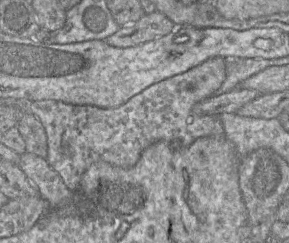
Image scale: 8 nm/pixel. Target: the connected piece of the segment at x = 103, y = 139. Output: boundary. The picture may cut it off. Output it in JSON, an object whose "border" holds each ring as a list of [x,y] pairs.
{"border":[[[217,56],[209,58],[188,71],[152,84],[139,94],[116,108],[99,108],[90,105],[73,105],[57,100],[38,100],[27,103],[27,111],[35,115],[43,125],[47,138],[49,166],[58,173],[63,183],[77,193],[83,173],[97,161],[131,168],[141,157],[142,152],[153,143],[164,141],[180,147],[187,147],[201,137],[224,136],[223,124],[214,115],[198,115],[193,107],[198,102],[216,94],[225,80],[225,60]]]}

